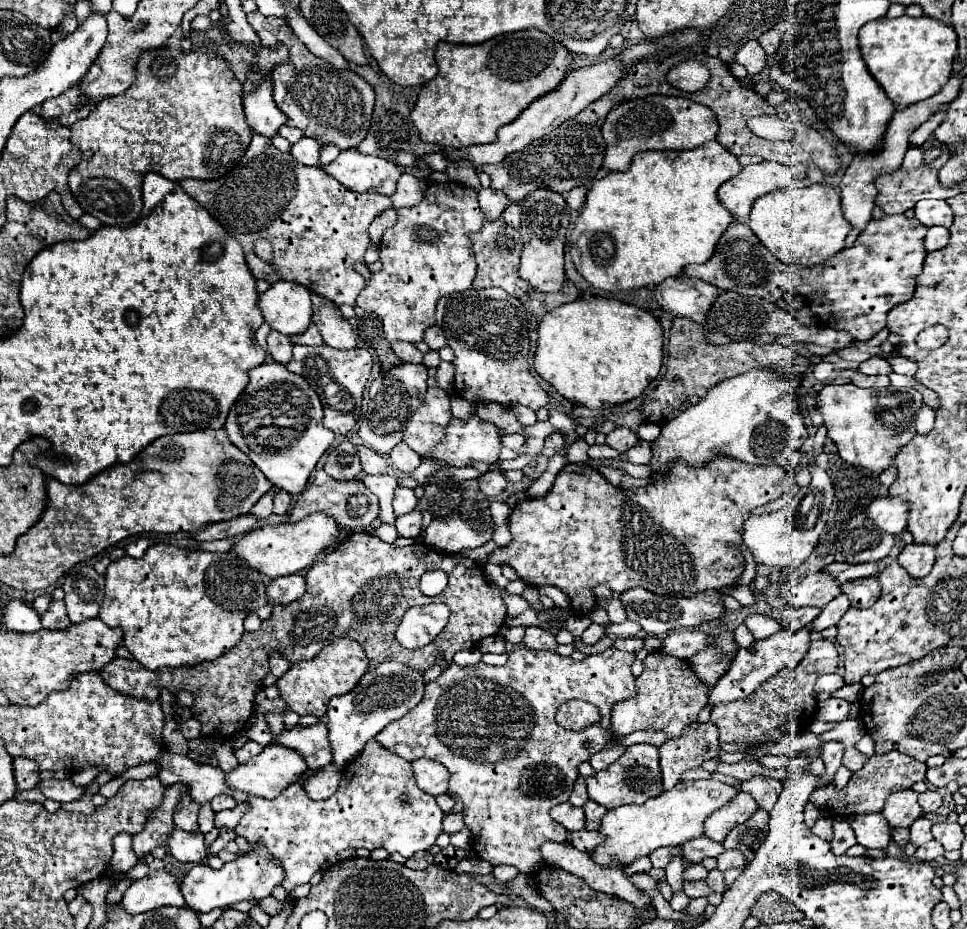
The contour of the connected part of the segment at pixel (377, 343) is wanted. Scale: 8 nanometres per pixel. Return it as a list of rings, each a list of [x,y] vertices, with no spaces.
[[[364,315],[364,317],[352,317],[350,325],[356,335],[356,343],[362,349],[374,349],[378,359],[380,359],[380,369],[388,371],[392,367],[398,367],[402,363],[400,357],[394,355],[390,349],[390,343],[386,337],[382,337],[382,329],[378,323],[378,317],[374,315]]]

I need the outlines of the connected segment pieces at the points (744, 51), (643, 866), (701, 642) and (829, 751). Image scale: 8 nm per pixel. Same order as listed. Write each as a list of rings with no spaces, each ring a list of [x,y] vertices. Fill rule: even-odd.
[[[748,41],[746,45],[742,45],[742,49],[738,51],[738,57],[736,57],[736,63],[744,65],[746,71],[748,71],[748,77],[754,79],[768,63],[768,57],[762,49],[762,45],[758,41]]]
[[[640,857],[640,859],[636,859],[636,861],[628,867],[628,871],[624,871],[624,873],[626,873],[626,877],[628,877],[628,875],[632,875],[632,873],[648,873],[650,869],[652,869],[650,859],[648,859],[648,857]]]
[[[674,631],[662,641],[662,651],[670,653],[678,659],[690,659],[698,649],[704,649],[708,645],[708,635],[702,631]]]
[[[828,741],[828,743],[822,743],[822,755],[820,755],[826,763],[826,773],[822,777],[818,777],[818,783],[822,781],[830,781],[838,767],[842,765],[842,743],[840,741]]]

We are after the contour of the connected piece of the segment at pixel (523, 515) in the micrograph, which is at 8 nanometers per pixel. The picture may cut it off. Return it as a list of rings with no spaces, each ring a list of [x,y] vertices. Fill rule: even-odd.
[[[722,457],[702,469],[676,463],[660,481],[626,491],[612,487],[588,463],[566,463],[546,497],[526,499],[514,507],[510,515],[514,541],[508,547],[496,549],[488,561],[510,565],[528,585],[556,585],[570,597],[570,607],[578,617],[588,615],[596,607],[592,587],[600,583],[608,585],[614,593],[644,587],[668,597],[690,597],[690,593],[706,589],[734,587],[744,571],[736,569],[744,565],[740,551],[742,525],[752,509],[784,495],[784,475],[780,465],[750,465]]]

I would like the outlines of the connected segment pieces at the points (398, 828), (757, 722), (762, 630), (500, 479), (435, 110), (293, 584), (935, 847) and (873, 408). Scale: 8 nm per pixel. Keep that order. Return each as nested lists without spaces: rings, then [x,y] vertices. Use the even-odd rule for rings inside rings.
[[[370,739],[366,743],[366,749],[352,763],[348,763],[342,769],[340,787],[326,801],[310,801],[306,797],[306,793],[302,791],[300,783],[290,785],[290,789],[286,789],[286,793],[282,793],[276,799],[254,797],[254,795],[248,795],[248,793],[244,793],[240,789],[234,789],[234,787],[226,785],[226,777],[224,777],[224,771],[220,767],[196,765],[190,757],[174,755],[170,751],[162,751],[158,755],[156,763],[158,763],[156,777],[160,779],[160,783],[164,787],[166,785],[170,787],[174,783],[184,783],[184,785],[190,787],[190,793],[192,793],[194,801],[198,801],[200,805],[210,802],[213,797],[220,794],[234,797],[236,803],[248,803],[248,811],[242,815],[242,819],[240,819],[240,823],[236,825],[234,831],[236,831],[236,835],[242,835],[252,847],[262,843],[266,847],[266,851],[270,853],[270,857],[276,859],[278,863],[282,863],[282,869],[284,869],[282,887],[286,891],[294,889],[296,885],[308,883],[310,877],[316,871],[320,871],[322,863],[324,861],[336,861],[336,857],[338,857],[338,853],[342,849],[364,847],[364,849],[374,851],[378,847],[384,847],[390,853],[398,851],[404,857],[412,857],[418,851],[430,849],[436,843],[436,837],[442,833],[442,809],[436,805],[436,799],[432,795],[422,793],[422,789],[418,789],[412,765],[406,759],[382,749],[374,739]]]
[[[814,639],[806,659],[794,669],[780,669],[778,675],[770,677],[764,685],[760,685],[746,699],[716,705],[710,721],[720,729],[720,743],[744,741],[750,745],[776,743],[782,739],[782,733],[792,729],[806,727],[816,715],[816,699],[814,699],[814,683],[824,673],[836,673],[838,669],[838,651],[836,645],[828,639]]]
[[[750,615],[744,623],[746,623],[746,627],[752,631],[752,635],[756,639],[766,639],[766,637],[780,631],[780,625],[774,619],[764,617],[764,615]]]
[[[488,471],[488,473],[478,477],[478,485],[480,485],[480,491],[488,499],[496,499],[506,489],[506,479],[504,479],[504,475],[500,471]]]
[[[526,29],[516,33],[498,35],[486,43],[480,45],[450,45],[450,43],[438,43],[436,47],[436,63],[438,63],[438,75],[428,81],[416,101],[416,107],[412,109],[410,117],[420,131],[420,137],[426,143],[436,143],[444,147],[446,151],[470,147],[476,143],[492,143],[496,141],[496,133],[502,125],[512,123],[532,101],[538,97],[544,97],[554,91],[570,71],[570,65],[574,61],[574,55],[558,41],[554,41],[550,35],[538,31],[538,29]]]
[[[300,573],[288,577],[276,577],[268,583],[268,601],[272,605],[286,605],[288,601],[296,601],[306,591],[306,581]]]
[[[932,839],[930,843],[918,847],[914,859],[918,859],[918,861],[934,861],[934,859],[940,857],[940,855],[944,855],[944,847],[942,847],[938,841]]]
[[[832,383],[818,391],[818,407],[838,455],[846,463],[870,471],[884,471],[902,445],[916,435],[916,413],[922,403],[922,393],[914,387],[894,389],[890,385],[888,389],[876,389],[856,387],[852,383]]]

